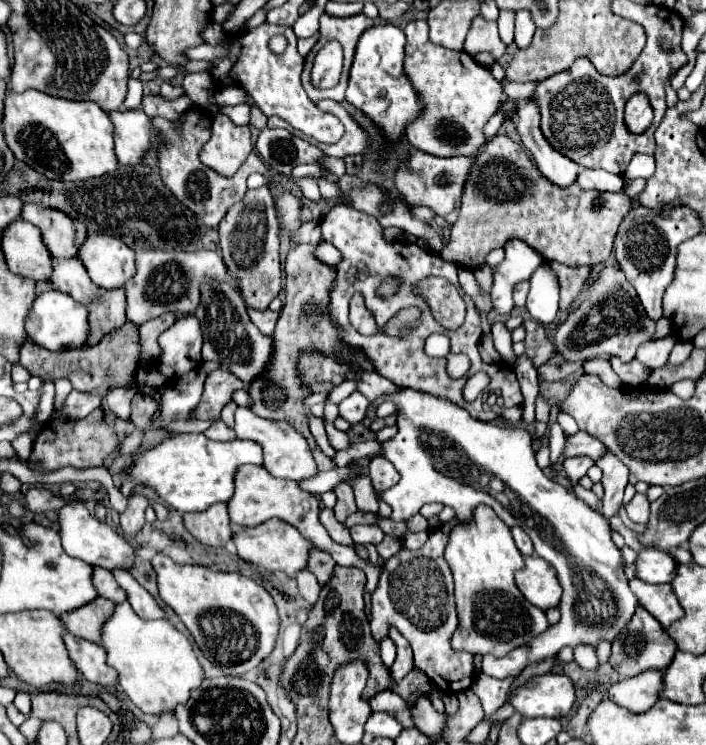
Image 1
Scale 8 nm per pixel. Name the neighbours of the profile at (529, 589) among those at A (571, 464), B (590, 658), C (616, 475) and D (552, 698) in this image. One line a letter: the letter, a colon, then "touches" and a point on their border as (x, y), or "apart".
A: apart
B: apart
C: apart
D: apart

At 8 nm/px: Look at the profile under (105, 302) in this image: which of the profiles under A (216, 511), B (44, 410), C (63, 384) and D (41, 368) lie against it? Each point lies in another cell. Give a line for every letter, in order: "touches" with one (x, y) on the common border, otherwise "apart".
A: apart
B: apart
C: apart
D: touches (106, 334)

